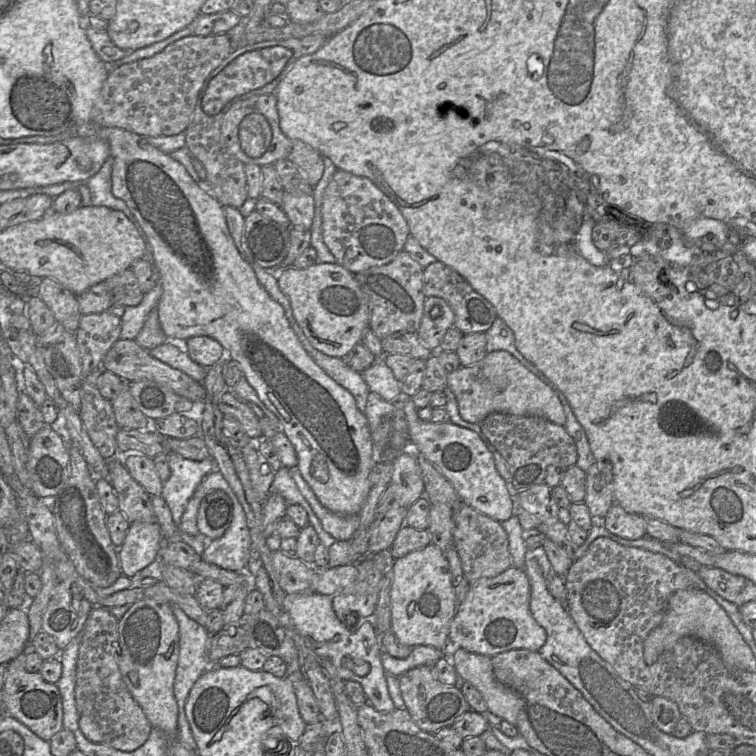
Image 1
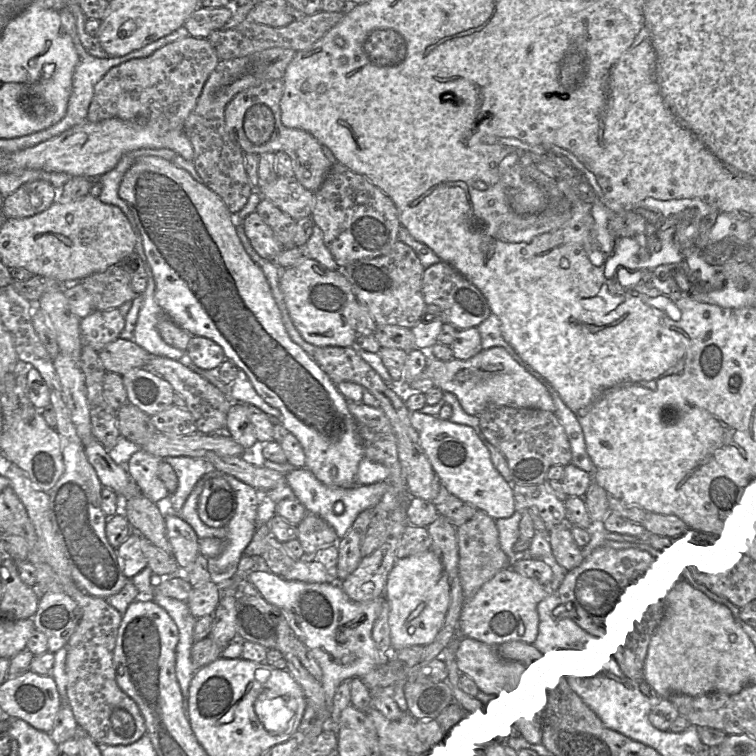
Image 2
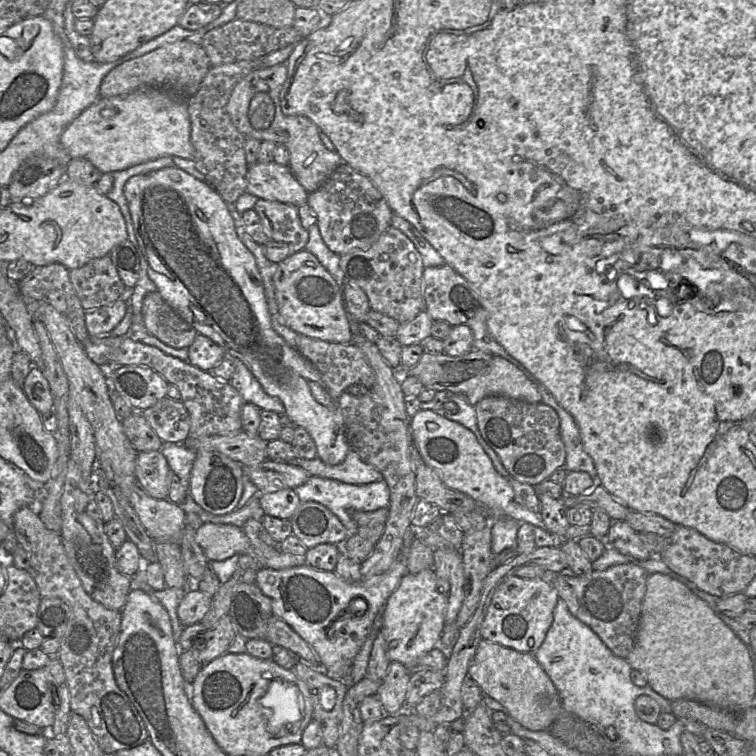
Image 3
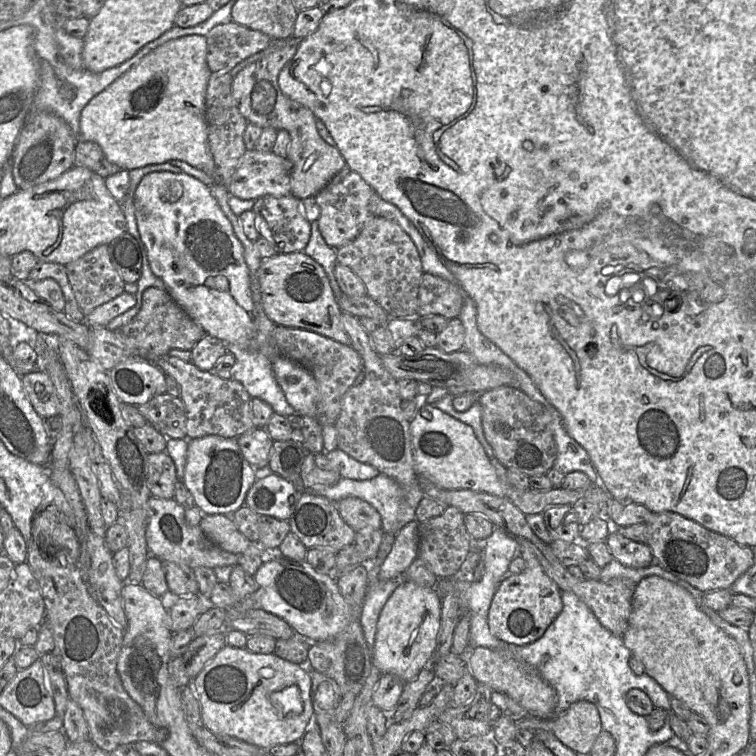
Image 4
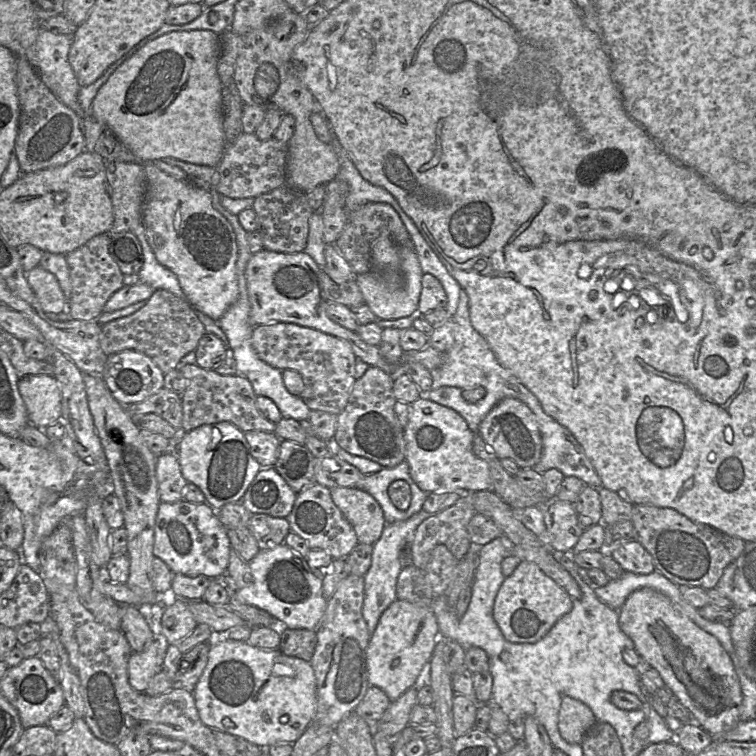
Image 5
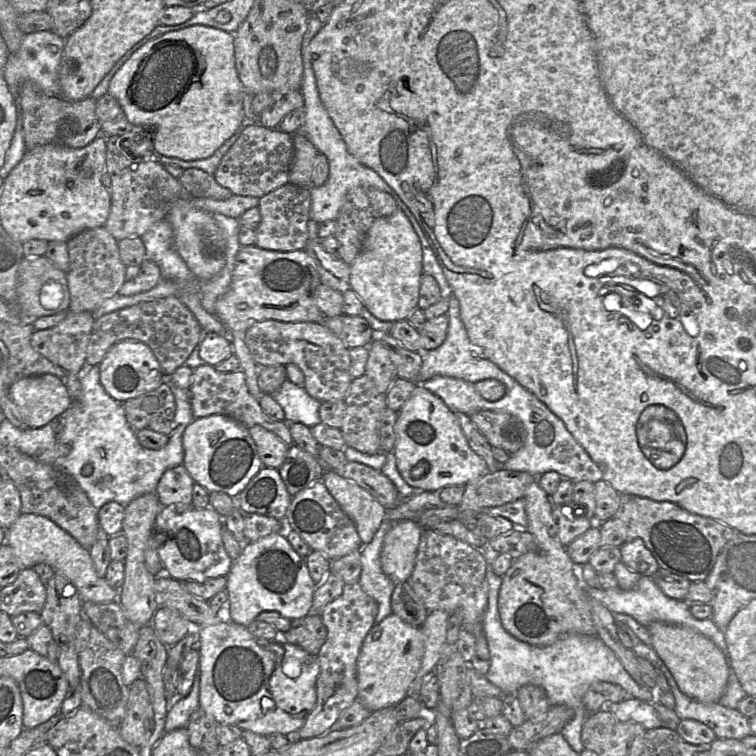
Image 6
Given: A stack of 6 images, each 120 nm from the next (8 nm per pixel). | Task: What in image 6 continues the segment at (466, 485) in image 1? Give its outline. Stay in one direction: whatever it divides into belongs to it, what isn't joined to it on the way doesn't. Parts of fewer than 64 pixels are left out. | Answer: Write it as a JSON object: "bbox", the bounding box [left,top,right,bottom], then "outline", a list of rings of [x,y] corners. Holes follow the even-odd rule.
{"bbox":[395,385,489,492],"outline":[[[416,385],[409,400],[398,412],[395,432],[397,468],[412,487],[440,492],[443,487],[467,485],[489,473],[485,460],[471,449],[456,413],[422,385]],[[418,465],[426,465],[427,471],[420,478],[414,478],[412,469]]]}

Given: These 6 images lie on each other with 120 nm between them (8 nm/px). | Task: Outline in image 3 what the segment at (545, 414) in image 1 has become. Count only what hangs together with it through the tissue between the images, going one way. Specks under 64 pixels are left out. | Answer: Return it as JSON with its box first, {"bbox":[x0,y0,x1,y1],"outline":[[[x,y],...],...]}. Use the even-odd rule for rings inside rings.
{"bbox":[396,349,542,406],"outline":[[[472,349],[461,356],[424,352],[415,366],[399,367],[396,372],[400,378],[417,377],[425,388],[461,395],[472,406],[475,406],[483,398],[490,395],[502,395],[531,404],[541,403],[542,396],[537,384],[542,382],[525,366],[524,369],[526,372],[501,356]]]}

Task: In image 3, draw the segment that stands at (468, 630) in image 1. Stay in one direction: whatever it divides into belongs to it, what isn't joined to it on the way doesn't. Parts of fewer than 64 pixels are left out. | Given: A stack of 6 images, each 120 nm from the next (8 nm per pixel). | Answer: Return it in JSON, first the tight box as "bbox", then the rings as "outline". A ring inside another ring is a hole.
{"bbox":[481,575,558,654],"outline":[[[514,575],[506,577],[491,599],[481,625],[481,638],[519,652],[534,654],[553,622],[558,599],[557,590],[545,578],[525,579]]]}

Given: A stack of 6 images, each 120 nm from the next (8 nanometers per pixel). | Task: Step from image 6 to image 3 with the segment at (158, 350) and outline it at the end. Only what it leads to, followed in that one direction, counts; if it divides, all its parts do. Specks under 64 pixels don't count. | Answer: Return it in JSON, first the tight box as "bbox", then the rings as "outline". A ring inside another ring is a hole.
{"bbox":[142,291,198,349],"outline":[[[158,291],[150,292],[144,297],[142,316],[151,335],[176,349],[188,348],[198,334]]]}

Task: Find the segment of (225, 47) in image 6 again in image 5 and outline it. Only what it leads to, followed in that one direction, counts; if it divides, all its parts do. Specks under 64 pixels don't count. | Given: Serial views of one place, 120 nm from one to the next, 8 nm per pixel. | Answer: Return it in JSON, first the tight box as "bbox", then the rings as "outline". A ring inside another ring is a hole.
{"bbox":[90,30,226,167],"outline":[[[210,30],[168,32],[145,44],[120,65],[98,90],[90,115],[110,128],[119,142],[140,161],[173,157],[218,167],[226,150],[221,81],[217,71],[220,36]]]}

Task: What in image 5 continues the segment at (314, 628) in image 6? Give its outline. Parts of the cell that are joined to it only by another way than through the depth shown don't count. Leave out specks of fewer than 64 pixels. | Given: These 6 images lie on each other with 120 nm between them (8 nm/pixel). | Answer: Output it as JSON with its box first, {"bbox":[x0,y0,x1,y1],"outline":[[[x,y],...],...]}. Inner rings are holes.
{"bbox":[278,627,317,662],"outline":[[[283,627],[280,630],[278,650],[286,656],[309,662],[317,644],[316,631],[309,629],[289,629],[287,627]]]}

